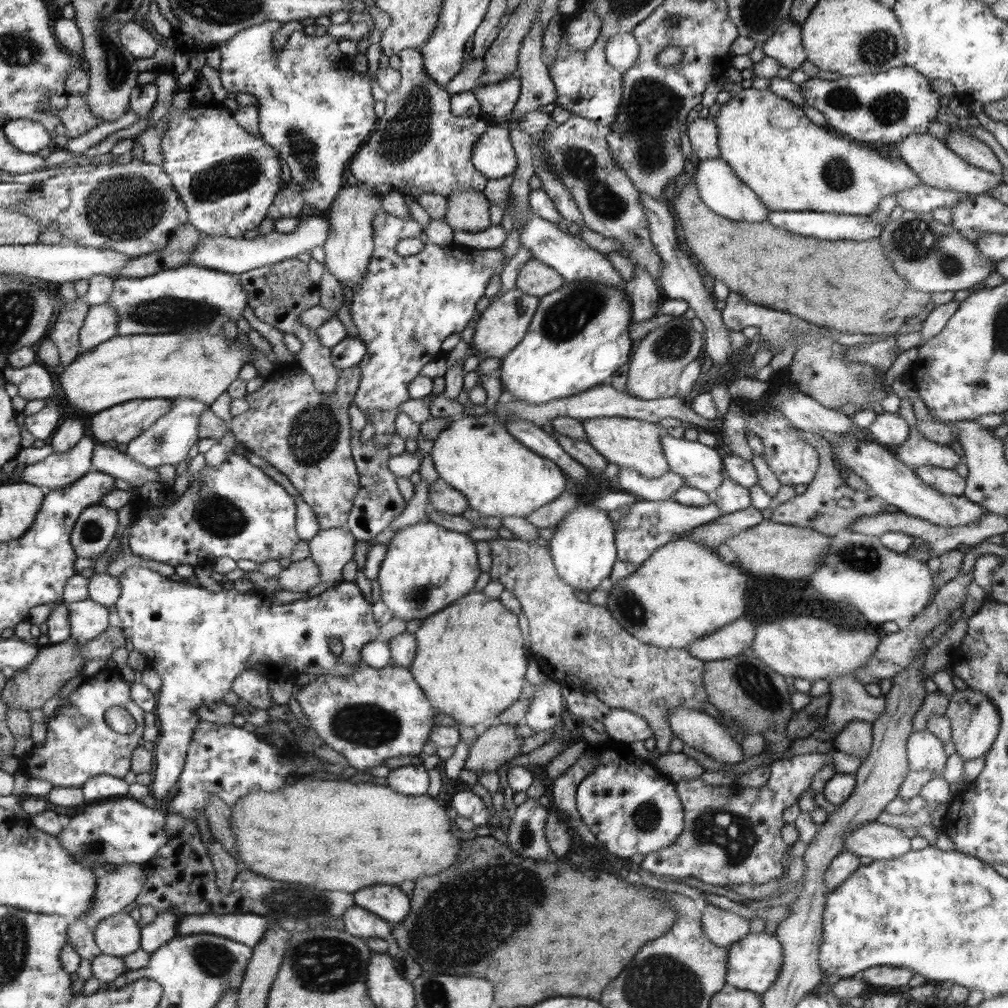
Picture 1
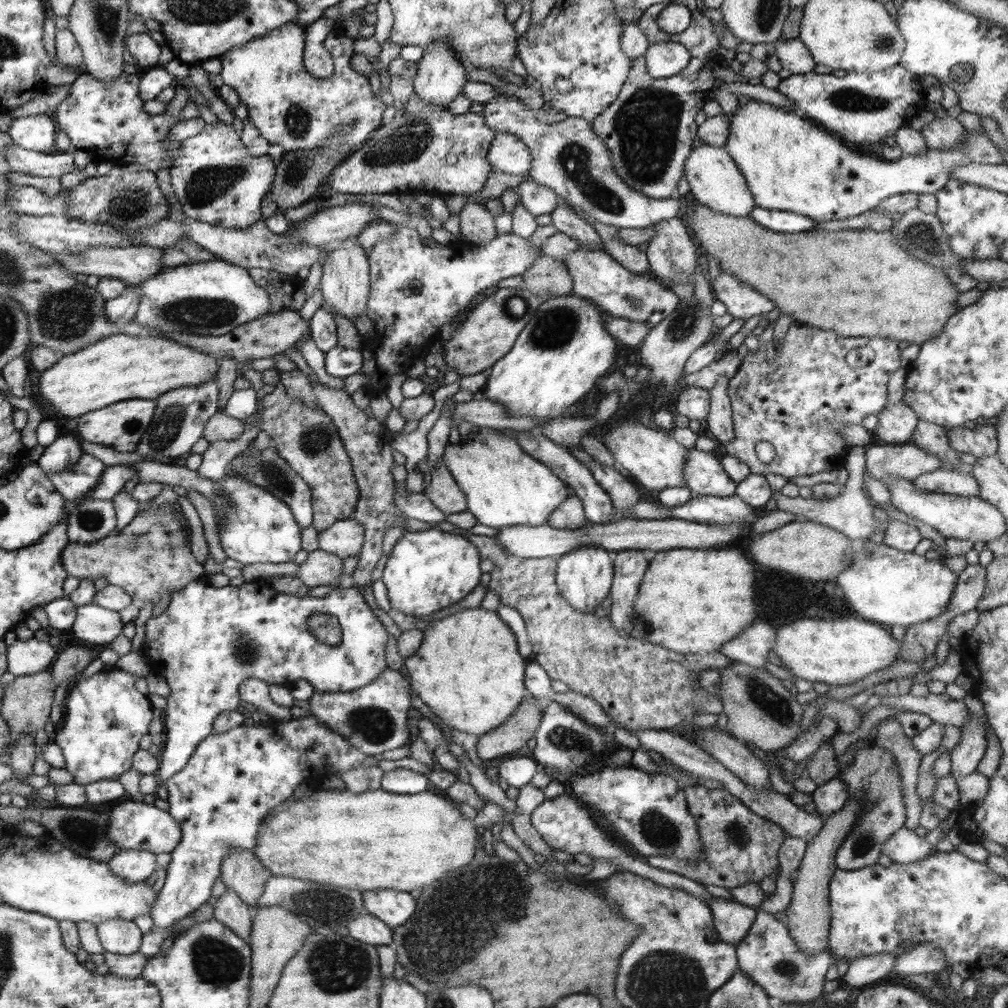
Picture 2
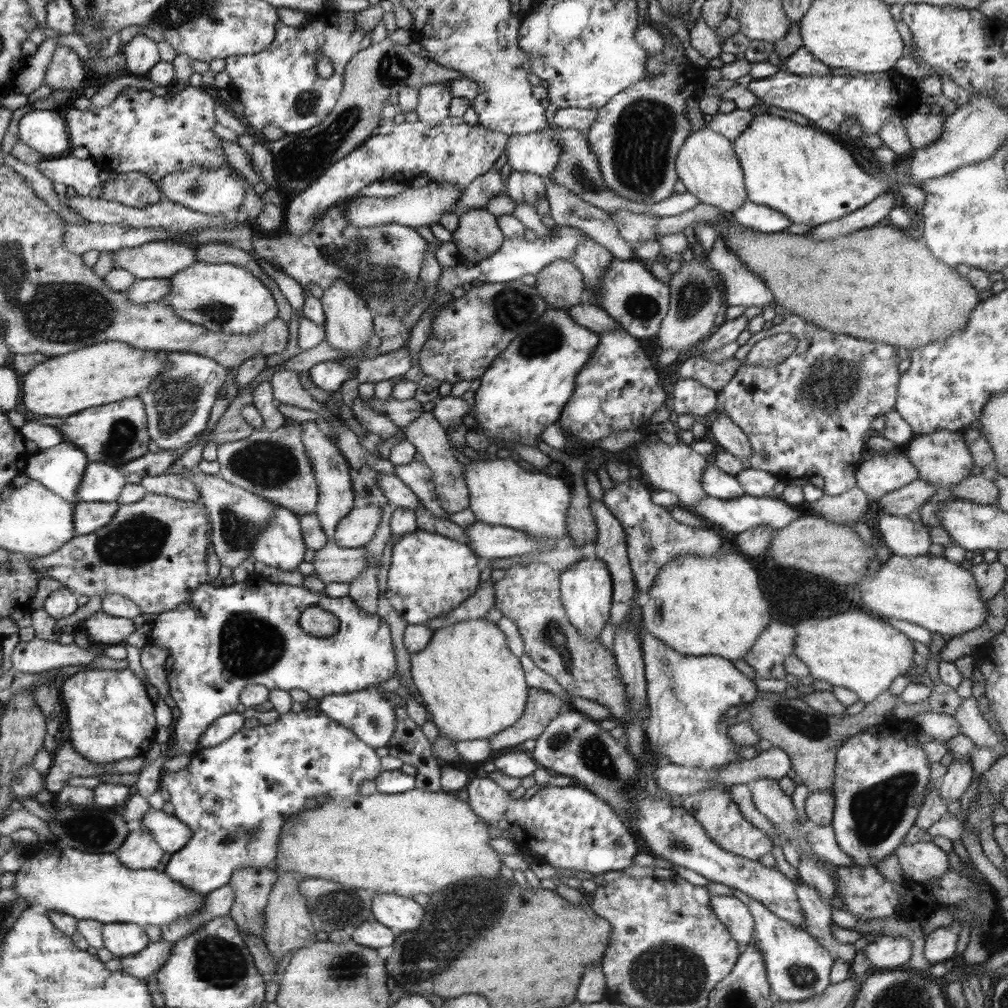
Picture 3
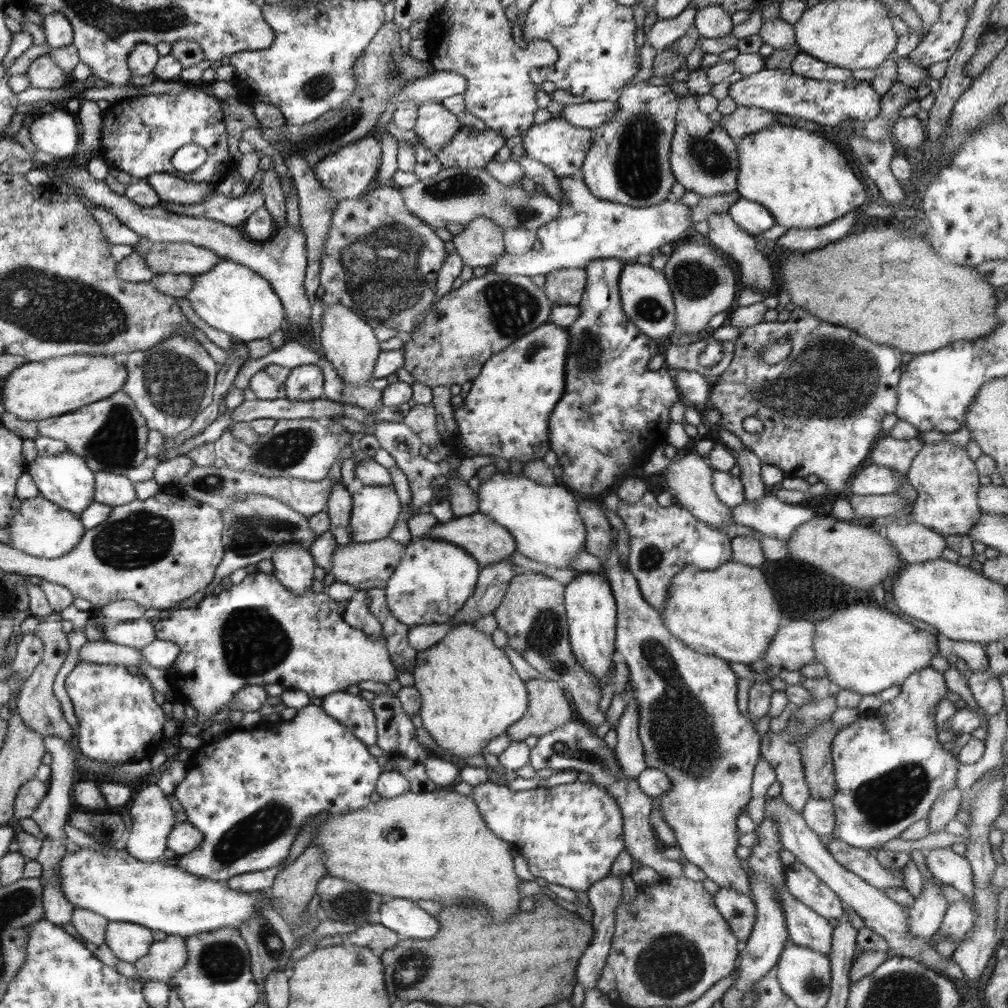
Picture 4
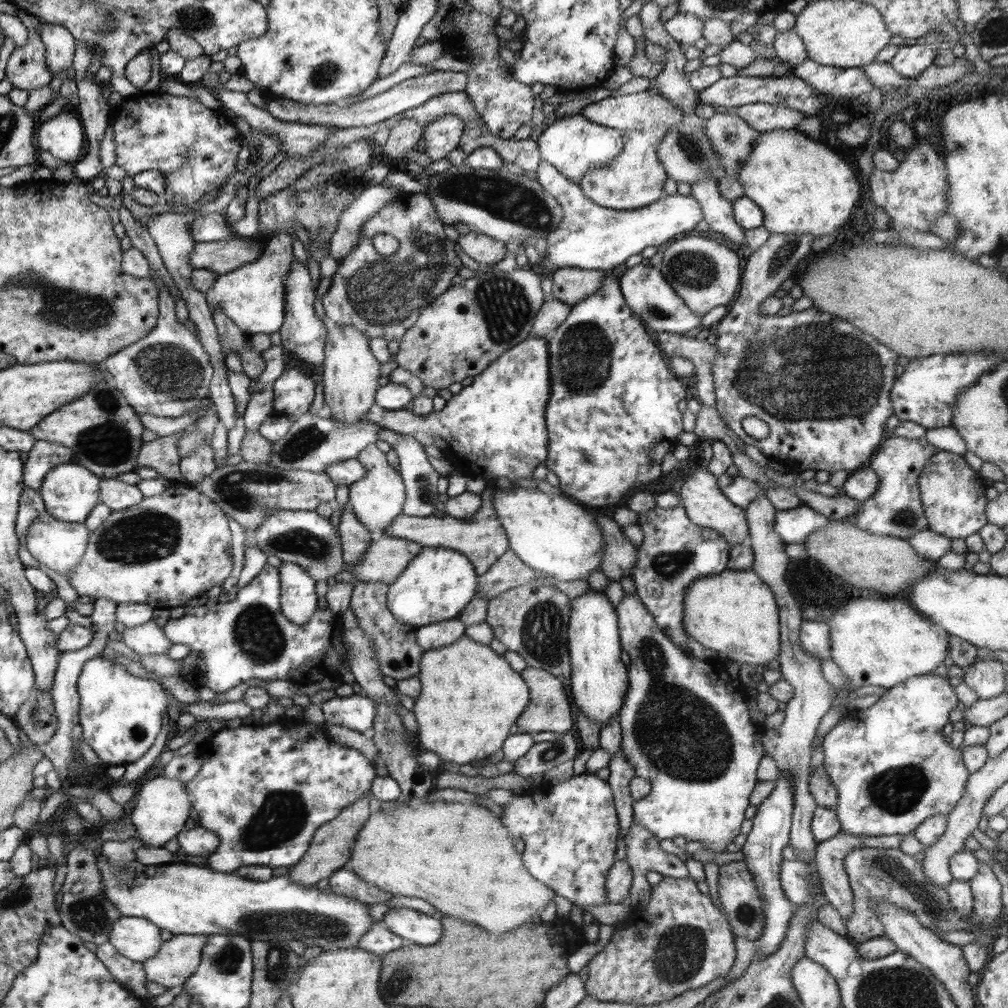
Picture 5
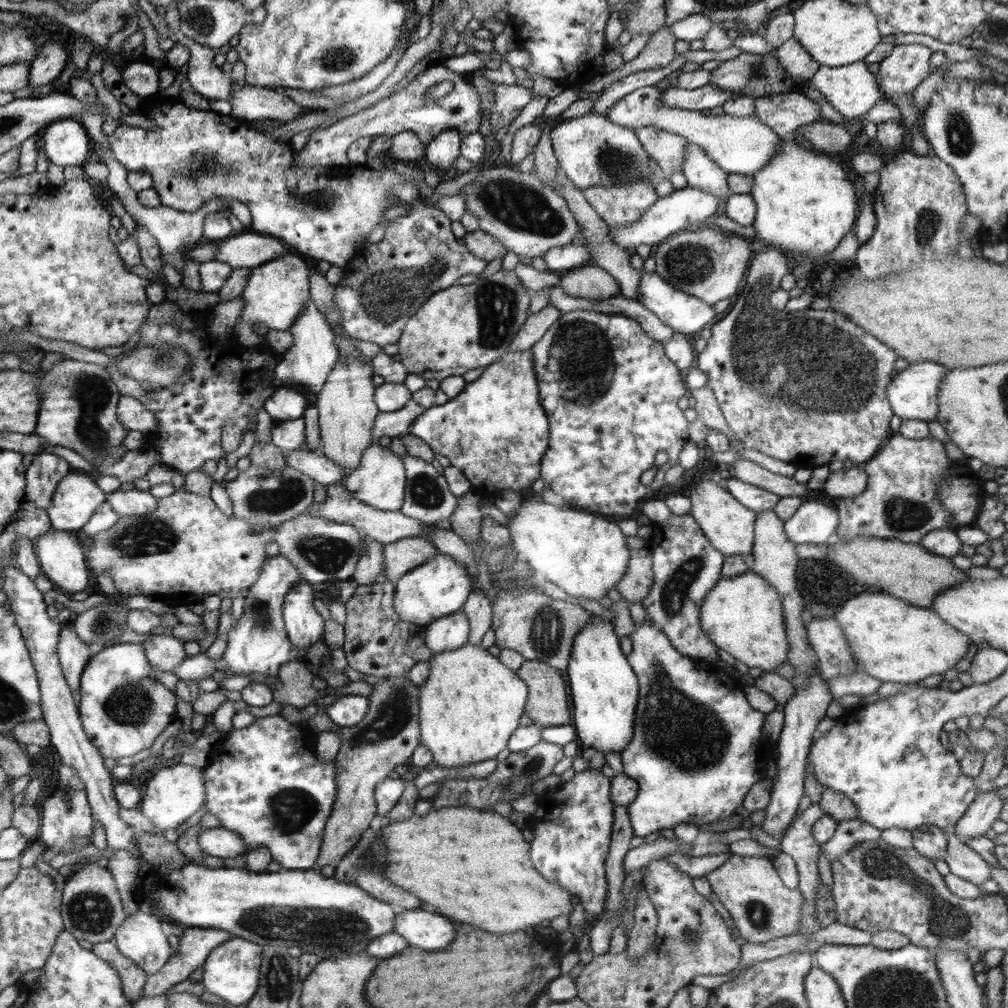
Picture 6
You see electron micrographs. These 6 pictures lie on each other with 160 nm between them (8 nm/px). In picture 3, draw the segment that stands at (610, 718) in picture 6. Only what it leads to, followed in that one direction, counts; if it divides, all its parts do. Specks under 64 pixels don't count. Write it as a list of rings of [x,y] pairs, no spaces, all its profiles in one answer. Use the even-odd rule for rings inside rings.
[[[592,554],[586,559],[574,563],[560,575],[561,603],[569,621],[578,629],[586,640],[598,638],[610,618],[610,605],[613,595],[611,574],[601,560]]]

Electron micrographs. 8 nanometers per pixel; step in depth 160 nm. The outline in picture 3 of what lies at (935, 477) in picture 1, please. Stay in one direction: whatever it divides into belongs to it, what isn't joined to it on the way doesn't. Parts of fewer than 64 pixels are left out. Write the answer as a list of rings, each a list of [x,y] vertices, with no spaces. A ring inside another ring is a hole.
[[[970,475],[953,488],[953,493],[962,500],[976,504],[997,505],[999,490],[992,479],[981,475]],[[919,478],[910,484],[898,488],[894,492],[880,497],[878,508],[884,515],[907,517],[911,512],[918,511],[923,504],[936,492],[933,484]]]

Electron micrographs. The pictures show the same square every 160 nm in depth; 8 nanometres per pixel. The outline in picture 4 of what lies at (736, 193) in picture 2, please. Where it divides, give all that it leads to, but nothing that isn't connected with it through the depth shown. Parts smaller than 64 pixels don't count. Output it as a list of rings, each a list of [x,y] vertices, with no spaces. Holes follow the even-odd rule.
[[[687,93],[679,96],[677,125],[672,135],[669,163],[672,175],[686,191],[696,192],[701,198],[720,194],[732,194],[738,188],[737,144],[707,114],[699,109],[699,95]]]

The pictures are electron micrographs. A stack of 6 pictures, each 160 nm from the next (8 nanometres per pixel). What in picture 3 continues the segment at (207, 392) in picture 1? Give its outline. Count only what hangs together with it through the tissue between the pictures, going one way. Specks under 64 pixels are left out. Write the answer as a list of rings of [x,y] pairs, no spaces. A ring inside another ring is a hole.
[[[106,340],[59,357],[48,358],[38,363],[29,373],[21,374],[20,398],[27,412],[42,416],[69,417],[92,406],[97,407],[98,404],[110,404],[140,396],[152,386],[153,380],[162,374],[166,367],[169,367],[169,360],[165,360],[165,356],[158,355],[158,351],[134,348],[132,344],[118,340]]]

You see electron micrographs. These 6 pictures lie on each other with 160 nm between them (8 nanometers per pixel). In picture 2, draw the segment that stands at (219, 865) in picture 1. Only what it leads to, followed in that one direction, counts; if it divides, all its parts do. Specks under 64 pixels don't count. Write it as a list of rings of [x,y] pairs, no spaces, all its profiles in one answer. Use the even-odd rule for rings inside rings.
[[[226,888],[226,892],[217,899],[213,917],[233,929],[238,937],[250,942],[250,932],[253,925],[251,909],[236,892]]]

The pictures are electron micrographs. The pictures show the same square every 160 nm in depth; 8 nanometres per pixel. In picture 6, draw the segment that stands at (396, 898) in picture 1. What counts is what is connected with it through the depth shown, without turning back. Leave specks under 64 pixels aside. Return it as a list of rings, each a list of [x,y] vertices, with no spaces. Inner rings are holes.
[[[420,908],[398,914],[396,931],[400,936],[406,936],[412,946],[422,950],[440,950],[454,940],[456,930],[450,920],[430,910],[432,908]]]

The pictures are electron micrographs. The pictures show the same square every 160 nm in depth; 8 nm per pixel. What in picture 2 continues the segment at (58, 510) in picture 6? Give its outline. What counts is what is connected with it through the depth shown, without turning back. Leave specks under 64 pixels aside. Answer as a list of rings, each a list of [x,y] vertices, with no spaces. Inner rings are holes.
[[[63,431],[58,440],[45,447],[37,464],[44,468],[46,474],[71,468],[82,457],[83,451],[80,444],[81,440],[74,432]]]

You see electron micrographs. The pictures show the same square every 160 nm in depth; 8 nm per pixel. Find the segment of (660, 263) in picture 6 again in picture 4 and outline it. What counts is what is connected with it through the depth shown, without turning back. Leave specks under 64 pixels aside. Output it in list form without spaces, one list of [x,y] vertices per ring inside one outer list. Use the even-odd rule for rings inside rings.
[[[688,242],[669,252],[669,255],[670,259],[663,273],[668,279],[675,302],[677,326],[675,330],[677,329],[680,335],[699,335],[716,314],[727,312],[736,302],[738,292],[736,272],[730,266],[730,260],[718,256],[710,245]]]

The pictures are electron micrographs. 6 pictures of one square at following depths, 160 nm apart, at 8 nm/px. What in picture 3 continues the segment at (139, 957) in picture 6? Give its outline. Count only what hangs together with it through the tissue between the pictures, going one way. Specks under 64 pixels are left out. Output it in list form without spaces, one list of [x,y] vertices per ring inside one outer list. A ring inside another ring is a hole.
[[[132,923],[103,924],[101,934],[105,947],[115,957],[137,955],[151,942],[142,927]]]

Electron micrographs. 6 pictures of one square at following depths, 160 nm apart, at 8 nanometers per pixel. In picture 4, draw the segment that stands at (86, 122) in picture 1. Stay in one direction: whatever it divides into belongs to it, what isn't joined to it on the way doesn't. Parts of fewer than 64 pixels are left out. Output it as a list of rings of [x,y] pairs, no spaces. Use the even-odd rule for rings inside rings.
[[[190,86],[187,91],[178,94],[140,94],[137,97],[122,99],[120,102],[111,103],[109,108],[103,111],[99,154],[109,166],[128,173],[133,179],[146,179],[150,175],[168,172],[186,181],[218,184],[222,178],[231,174],[230,166],[232,166],[232,155],[228,150],[228,133],[227,128],[224,128],[222,111],[217,97],[208,96]],[[187,144],[200,145],[207,150],[208,156],[206,162],[195,172],[182,173],[174,168],[171,158],[179,148]]]

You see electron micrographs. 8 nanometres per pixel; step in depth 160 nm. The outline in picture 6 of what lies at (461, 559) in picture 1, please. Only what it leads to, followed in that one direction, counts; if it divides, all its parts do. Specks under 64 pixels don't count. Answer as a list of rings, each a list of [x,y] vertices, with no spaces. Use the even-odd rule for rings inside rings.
[[[438,551],[430,560],[418,565],[397,580],[394,604],[406,621],[427,626],[440,617],[453,615],[454,612],[462,609],[473,591],[473,584],[474,581],[463,564],[454,560],[452,556]]]

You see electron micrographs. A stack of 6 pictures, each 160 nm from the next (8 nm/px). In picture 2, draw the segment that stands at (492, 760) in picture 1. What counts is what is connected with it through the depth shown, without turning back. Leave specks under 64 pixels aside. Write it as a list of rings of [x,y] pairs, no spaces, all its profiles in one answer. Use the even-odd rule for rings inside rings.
[[[528,696],[500,727],[482,735],[477,741],[477,755],[482,760],[510,756],[526,745],[542,721],[545,703]]]

